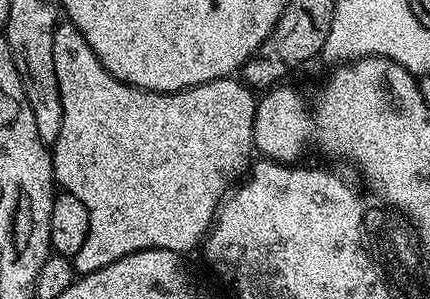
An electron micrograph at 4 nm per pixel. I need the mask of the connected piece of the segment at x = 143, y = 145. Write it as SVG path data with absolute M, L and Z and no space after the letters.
M59 22L55 25L53 34L53 70L57 70L57 82L61 90L61 134L57 134L57 142L53 146L53 167L55 178L60 189L73 198L77 198L85 205L85 210L89 210L89 234L85 246L77 250L73 257L75 271L79 274L86 274L93 270L101 270L117 258L125 258L134 252L140 252L146 248L160 248L180 254L188 254L202 245L206 235L211 231L220 204L223 203L229 189L250 169L253 163L253 153L255 152L255 139L253 138L253 122L255 121L255 106L257 96L242 79L228 78L225 80L214 80L205 82L201 86L186 88L180 92L150 92L144 88L134 88L131 84L121 82L101 66L97 54L85 42L85 38L70 22Z

